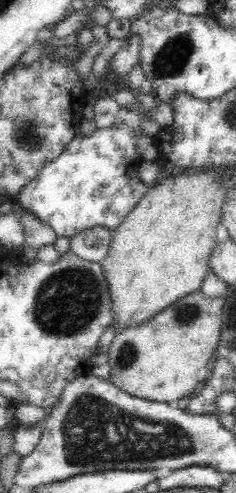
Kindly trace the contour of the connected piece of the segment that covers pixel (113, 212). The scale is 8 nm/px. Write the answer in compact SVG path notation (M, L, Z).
M153 92L149 96L153 96L158 102L151 109L145 110L144 104L140 101L136 105L121 106L115 122L109 128L99 128L91 136L77 134L65 150L57 158L42 166L37 178L19 192L16 201L19 208L46 222L56 232L56 237L66 236L69 239L83 228L93 226L106 226L113 230L118 227L151 187L139 178L137 169L139 162L143 162L144 159L137 153L134 140L140 136L147 136L143 130L143 123L149 120L163 127L173 124L173 111L169 104L157 99L157 95Z

